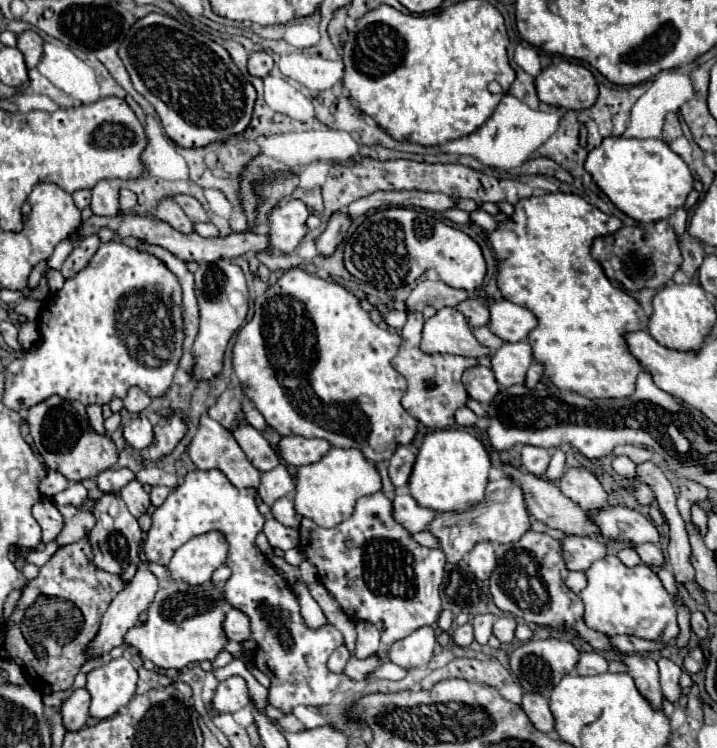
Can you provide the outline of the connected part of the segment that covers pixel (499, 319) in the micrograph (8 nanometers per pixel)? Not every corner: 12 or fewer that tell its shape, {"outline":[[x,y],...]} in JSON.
{"outline":[[509,300],[487,302],[489,330],[523,342],[537,318]]}

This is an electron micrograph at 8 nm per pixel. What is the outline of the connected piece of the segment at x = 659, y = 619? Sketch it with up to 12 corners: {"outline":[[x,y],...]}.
{"outline":[[649,566],[587,570],[583,622],[661,642],[675,602]]}

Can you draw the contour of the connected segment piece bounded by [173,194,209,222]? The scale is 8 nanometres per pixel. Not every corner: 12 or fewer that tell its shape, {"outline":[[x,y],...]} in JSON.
{"outline":[[177,194],[173,200],[191,222],[209,220],[197,198]]}

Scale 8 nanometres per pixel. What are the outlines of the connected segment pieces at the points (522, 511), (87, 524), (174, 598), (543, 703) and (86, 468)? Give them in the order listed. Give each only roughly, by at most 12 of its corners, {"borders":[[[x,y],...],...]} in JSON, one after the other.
{"borders":[[[489,482],[485,500],[437,514],[427,530],[447,562],[477,542],[517,542],[529,530],[523,492]],[[77,512],[59,532],[57,546],[79,542],[95,526],[91,512]],[[169,582],[125,634],[143,662],[181,670],[225,648],[223,594]],[[537,692],[525,694],[521,708],[541,732],[555,724],[547,700]],[[51,396],[27,410],[37,452],[67,480],[117,462],[85,406]]]}

